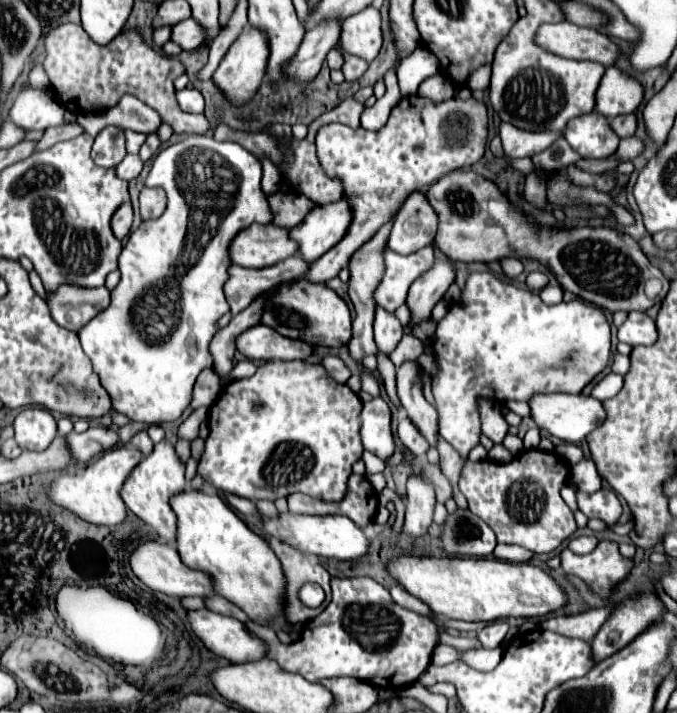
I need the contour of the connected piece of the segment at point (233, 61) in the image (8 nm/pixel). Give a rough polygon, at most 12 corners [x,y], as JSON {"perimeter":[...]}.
{"perimeter":[[249,27],[213,73],[233,107],[249,103],[267,71],[267,37]]}

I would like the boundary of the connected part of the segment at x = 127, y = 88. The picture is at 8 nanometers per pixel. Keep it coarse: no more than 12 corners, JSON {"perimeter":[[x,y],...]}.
{"perimeter":[[53,29],[43,63],[69,111],[135,95],[175,133],[207,133],[173,81],[183,65],[131,29],[97,45]]}

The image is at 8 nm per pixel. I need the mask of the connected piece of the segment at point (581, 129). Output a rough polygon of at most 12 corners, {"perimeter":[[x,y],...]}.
{"perimeter":[[597,111],[575,117],[567,143],[585,159],[617,151],[619,137]]}

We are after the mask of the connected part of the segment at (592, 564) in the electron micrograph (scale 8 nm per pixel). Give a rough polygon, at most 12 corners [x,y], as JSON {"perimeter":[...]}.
{"perimeter":[[599,541],[587,555],[561,551],[561,569],[599,597],[629,577],[633,559]]}

